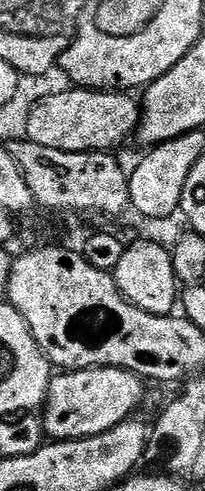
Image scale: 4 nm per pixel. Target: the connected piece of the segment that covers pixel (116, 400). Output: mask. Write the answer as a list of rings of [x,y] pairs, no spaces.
[[[91,367],[85,371],[69,371],[60,373],[53,378],[48,387],[48,397],[42,408],[44,433],[49,440],[85,439],[98,433],[106,433],[106,429],[114,429],[123,419],[129,418],[132,411],[144,397],[145,380],[133,371],[123,371],[121,367]]]

